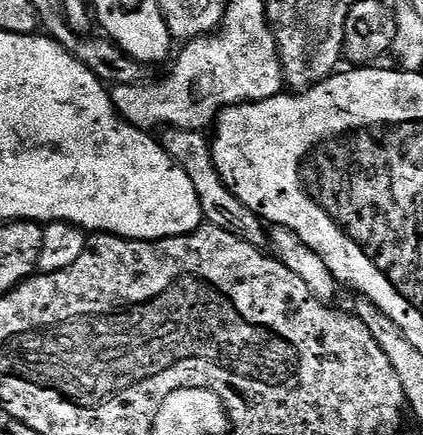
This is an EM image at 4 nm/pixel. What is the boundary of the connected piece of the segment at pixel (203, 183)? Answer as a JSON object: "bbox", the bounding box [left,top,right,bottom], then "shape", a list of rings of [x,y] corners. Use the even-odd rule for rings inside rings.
{"bbox":[160,128,269,249],"shape":[[[167,128],[161,132],[160,144],[165,152],[180,168],[190,177],[198,195],[201,216],[209,226],[224,228],[234,232],[242,241],[250,245],[264,249],[269,246],[269,232],[266,230],[265,220],[261,219],[242,201],[233,196],[232,190],[222,181],[217,167],[213,163],[213,153],[209,138],[200,131],[180,130],[178,128]],[[265,227],[265,231],[264,231]]]}

